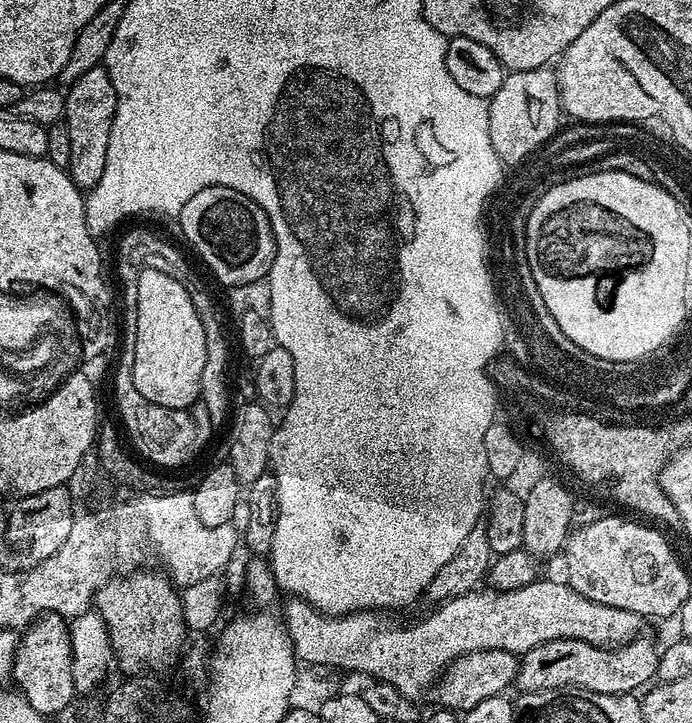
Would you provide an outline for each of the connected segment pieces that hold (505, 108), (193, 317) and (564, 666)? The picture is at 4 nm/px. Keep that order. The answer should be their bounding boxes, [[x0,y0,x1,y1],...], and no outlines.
[[487,67,561,165],[130,268,206,408],[515,634,659,696]]

